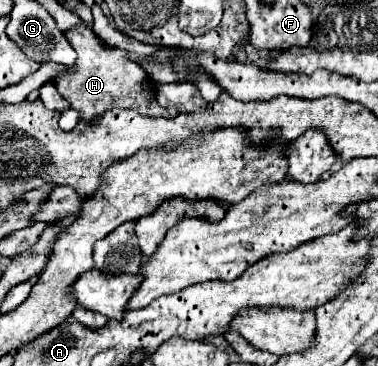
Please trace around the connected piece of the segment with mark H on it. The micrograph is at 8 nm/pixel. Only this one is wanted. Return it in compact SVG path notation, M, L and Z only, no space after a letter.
M83 23L65 33L71 47L77 51L77 63L67 69L67 73L55 77L55 85L63 99L69 103L71 109L81 113L81 123L93 123L97 117L103 117L109 109L115 107L129 107L141 111L143 115L159 115L159 117L175 117L177 113L163 109L157 105L155 99L155 85L145 69L127 59L127 53L121 49L105 49L97 35L87 29Z

